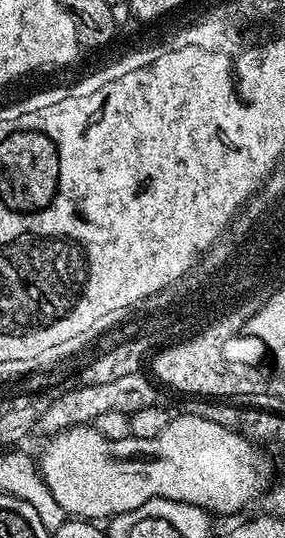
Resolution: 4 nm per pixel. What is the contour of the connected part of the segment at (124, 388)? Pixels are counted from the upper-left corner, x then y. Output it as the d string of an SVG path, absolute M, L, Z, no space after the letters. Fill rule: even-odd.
M143 372L125 375L110 383L97 385L80 383L77 389L68 389L61 397L52 397L50 407L38 418L35 432L43 435L55 435L63 429L70 429L73 425L86 425L98 419L98 415L108 411L118 411L131 415L134 411L142 411L142 407L162 407L171 410L173 394L161 387L155 380L143 377Z

